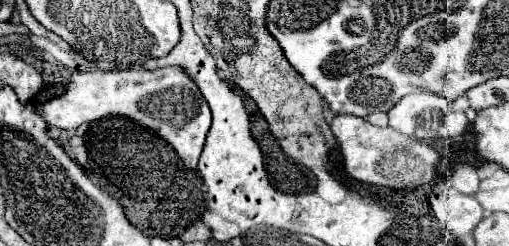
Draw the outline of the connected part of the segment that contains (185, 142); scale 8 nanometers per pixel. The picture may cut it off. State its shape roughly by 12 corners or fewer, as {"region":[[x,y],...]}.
{"region":[[180,68],[74,72],[48,128],[130,128],[198,162],[212,124]]}

